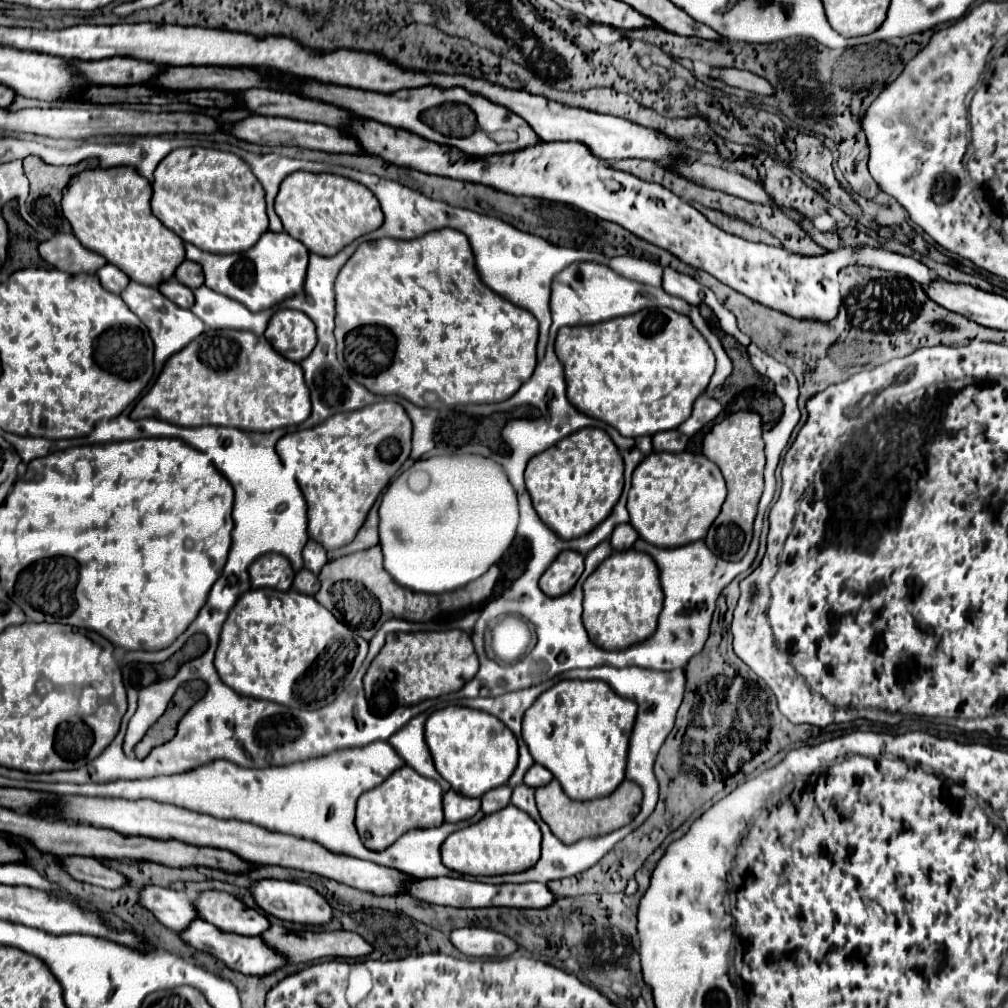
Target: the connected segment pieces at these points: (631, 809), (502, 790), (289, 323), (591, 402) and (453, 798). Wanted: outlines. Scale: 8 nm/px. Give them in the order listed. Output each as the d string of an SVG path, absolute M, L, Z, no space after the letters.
M552 779L548 785L536 789L536 803L538 803L538 811L540 811L542 819L546 821L546 825L550 827L550 831L562 843L572 845L572 843L584 839L584 837L602 837L602 835L608 835L608 833L628 825L640 811L642 789L632 781L624 781L608 797L594 799L594 801L574 801L562 791L558 781Z
M500 785L500 787L484 793L484 797L482 797L482 811L486 815L490 815L490 813L496 813L496 811L504 809L510 803L510 795L512 795L512 789L508 785Z
M280 309L264 331L268 343L290 361L300 363L316 347L316 329L308 315L294 309Z
M642 309L634 315L626 315L626 317L616 317L610 321L602 321L596 325L582 325L582 327L564 327L560 329L558 337L556 337L556 355L564 367L564 375L566 375L566 395L568 401L582 413L596 417L608 425L612 425L616 431L620 431L624 437L642 437L642 435L654 435L660 431L668 431L674 427L680 427L692 413L692 405L696 401L696 397L706 389L712 373L714 373L714 357L712 357L712 349L708 349L706 339L700 335L700 331L692 325L692 321L686 315L680 315L672 309Z
M454 789L444 793L444 821L448 823L464 821L464 819L474 817L478 811L480 811L480 799L464 797L456 793Z

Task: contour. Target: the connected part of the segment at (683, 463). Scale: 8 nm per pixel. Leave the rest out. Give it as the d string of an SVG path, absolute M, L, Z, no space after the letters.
M650 453L636 467L628 493L630 525L656 547L680 547L706 537L726 499L720 469L696 453Z

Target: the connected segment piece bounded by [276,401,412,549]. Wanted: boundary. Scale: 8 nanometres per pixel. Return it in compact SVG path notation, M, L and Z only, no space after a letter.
M380 401L362 407L358 411L336 413L328 421L312 429L286 433L276 443L276 453L286 467L296 469L298 485L308 503L308 537L320 541L324 549L338 549L348 545L362 527L380 491L390 483L390 479L400 471L404 461L410 457L410 441L412 441L412 423L404 413L404 407L396 401Z

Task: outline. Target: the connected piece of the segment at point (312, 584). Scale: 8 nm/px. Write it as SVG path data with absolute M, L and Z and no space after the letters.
M300 569L294 577L294 583L292 583L292 589L298 591L298 593L304 593L304 595L316 595L318 589L320 589L320 581L314 573L310 573L308 569Z

